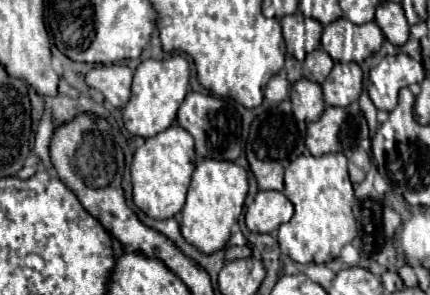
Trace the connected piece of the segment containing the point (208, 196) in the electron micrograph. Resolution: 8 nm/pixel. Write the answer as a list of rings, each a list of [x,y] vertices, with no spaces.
[[[218,159],[200,161],[192,175],[186,205],[182,209],[180,227],[186,241],[202,249],[204,253],[214,253],[222,249],[230,239],[232,225],[242,213],[246,193],[248,193],[248,177],[244,167],[236,165],[234,161],[218,161]]]

